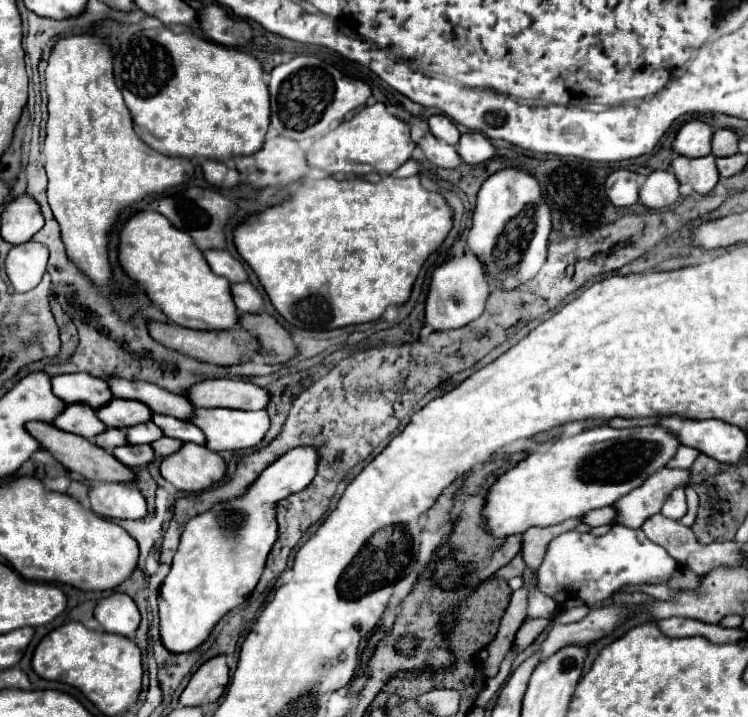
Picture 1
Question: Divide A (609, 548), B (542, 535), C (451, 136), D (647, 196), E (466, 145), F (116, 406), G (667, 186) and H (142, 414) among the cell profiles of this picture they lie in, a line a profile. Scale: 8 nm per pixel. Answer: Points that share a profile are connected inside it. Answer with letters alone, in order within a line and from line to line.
A
B
C
D G
E
F H

